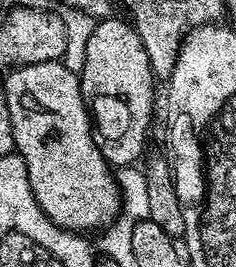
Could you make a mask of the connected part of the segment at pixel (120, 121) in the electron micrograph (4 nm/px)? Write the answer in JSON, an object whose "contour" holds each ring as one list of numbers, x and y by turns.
{"contour":[[106,17,95,22,94,30,84,41,86,56,80,68,82,98,92,93,98,95,98,105,89,107,92,127,97,138,118,137,122,141,120,151,112,151,106,158,111,168,121,169,137,164,146,143,146,130,150,127,150,114,154,111,154,70,150,68,150,58,140,41,137,31,129,22,115,17]]}

